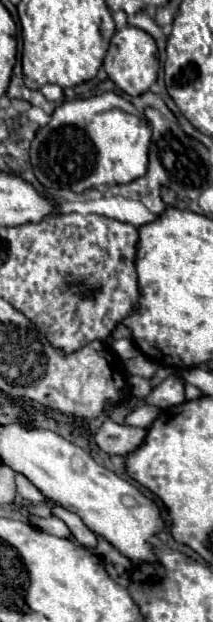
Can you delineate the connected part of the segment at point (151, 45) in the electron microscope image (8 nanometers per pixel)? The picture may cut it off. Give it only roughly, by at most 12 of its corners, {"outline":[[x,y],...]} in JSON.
{"outline":[[133,26],[111,38],[103,68],[141,96],[157,80],[157,44]]}

